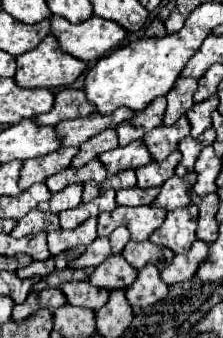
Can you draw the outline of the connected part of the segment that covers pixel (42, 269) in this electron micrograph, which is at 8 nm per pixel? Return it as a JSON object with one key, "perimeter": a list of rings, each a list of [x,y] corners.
{"perimeter":[[[50,257],[46,261],[32,261],[28,267],[22,267],[16,271],[18,277],[34,277],[34,275],[40,275],[40,277],[46,277],[48,273],[52,273],[54,269],[58,269],[56,265],[56,257]]]}

